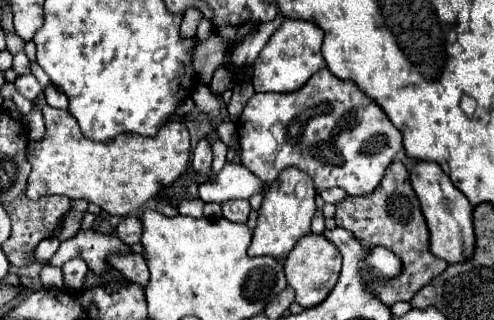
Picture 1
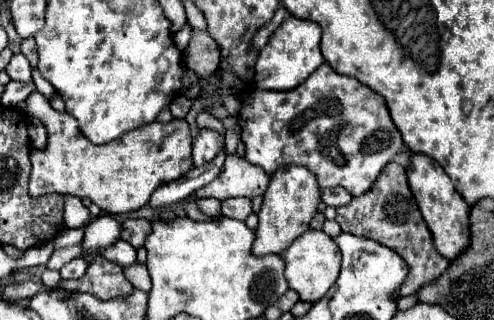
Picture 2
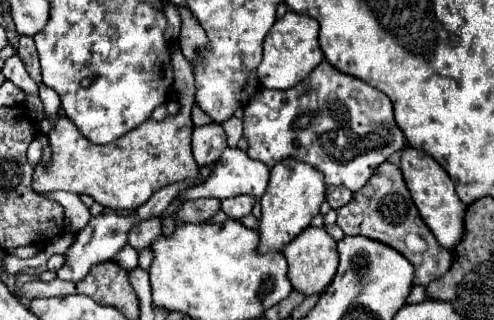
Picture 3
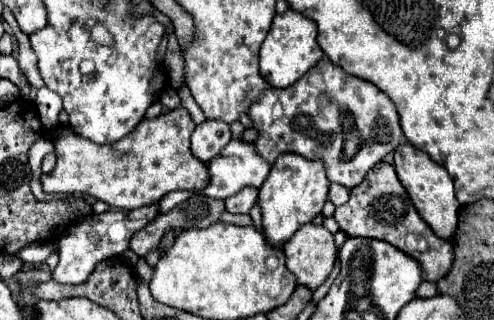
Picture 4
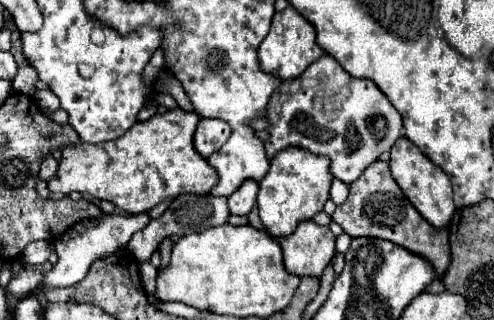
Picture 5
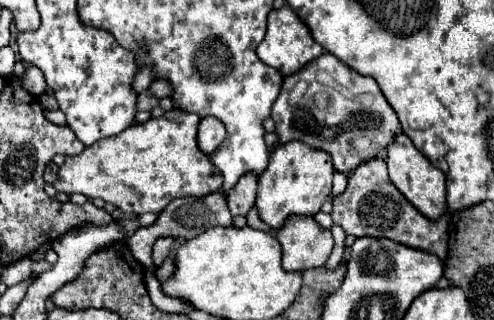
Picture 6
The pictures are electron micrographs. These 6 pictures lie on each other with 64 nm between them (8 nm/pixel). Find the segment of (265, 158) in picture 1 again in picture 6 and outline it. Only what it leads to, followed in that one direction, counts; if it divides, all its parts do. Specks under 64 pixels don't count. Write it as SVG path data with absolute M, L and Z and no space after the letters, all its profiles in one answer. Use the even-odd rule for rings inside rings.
M324 52L306 64L296 76L286 76L282 90L272 106L278 144L300 140L310 148L324 150L334 160L334 170L350 176L362 162L376 158L392 138L400 132L400 120L374 78L366 78L346 68L336 56ZM300 82L308 82L308 90L300 104L288 102L288 92ZM380 122L380 124L376 124Z

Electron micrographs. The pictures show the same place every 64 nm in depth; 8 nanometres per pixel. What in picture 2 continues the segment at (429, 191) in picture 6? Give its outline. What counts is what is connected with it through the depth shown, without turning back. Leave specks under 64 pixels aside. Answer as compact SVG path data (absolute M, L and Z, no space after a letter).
M412 154L412 162L406 168L406 174L408 174L412 194L418 202L418 208L420 208L420 212L432 232L436 250L448 260L458 258L468 248L468 242L470 242L470 222L468 222L470 206L456 192L452 180L448 178L444 168L436 160L432 160L428 156Z

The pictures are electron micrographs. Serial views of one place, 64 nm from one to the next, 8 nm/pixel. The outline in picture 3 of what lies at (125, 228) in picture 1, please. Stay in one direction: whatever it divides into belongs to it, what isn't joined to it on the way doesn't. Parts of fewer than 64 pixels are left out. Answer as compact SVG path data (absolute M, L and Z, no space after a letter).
M150 218L150 220L142 220L140 224L136 224L130 232L128 232L128 244L134 250L144 250L152 244L152 240L162 232L162 218Z

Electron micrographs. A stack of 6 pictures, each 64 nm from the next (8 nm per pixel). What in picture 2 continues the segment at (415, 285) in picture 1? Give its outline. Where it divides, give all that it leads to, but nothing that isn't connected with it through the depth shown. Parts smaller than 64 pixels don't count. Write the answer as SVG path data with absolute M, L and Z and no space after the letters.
M394 162L386 164L384 172L380 174L380 180L376 180L372 192L366 192L360 198L352 198L350 204L336 208L336 222L340 224L340 228L344 232L376 240L376 242L388 246L390 250L398 252L404 258L404 262L408 264L408 276L402 282L402 286L396 290L394 298L416 294L418 288L436 280L450 264L448 258L444 258L436 252L436 248L432 244L432 236L422 220L422 214L420 214L416 202L412 200L412 192L410 192L408 180L406 180L406 170L400 164L394 164Z

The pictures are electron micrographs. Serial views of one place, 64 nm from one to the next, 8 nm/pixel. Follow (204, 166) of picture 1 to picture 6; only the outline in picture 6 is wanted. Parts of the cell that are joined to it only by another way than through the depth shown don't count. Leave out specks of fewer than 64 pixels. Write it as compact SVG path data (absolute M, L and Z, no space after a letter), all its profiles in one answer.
M206 116L200 120L198 126L198 148L204 154L212 154L226 138L226 128L222 124L222 120Z

